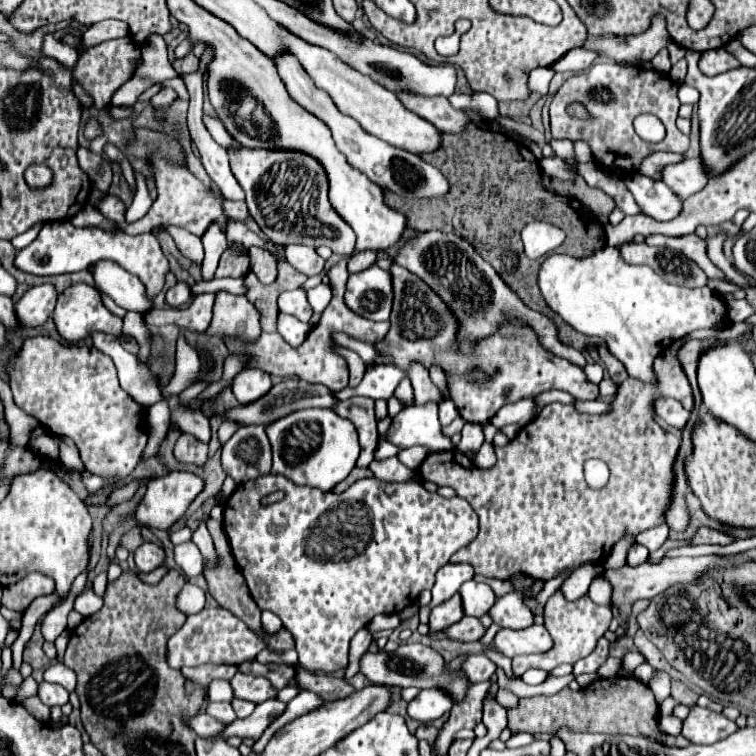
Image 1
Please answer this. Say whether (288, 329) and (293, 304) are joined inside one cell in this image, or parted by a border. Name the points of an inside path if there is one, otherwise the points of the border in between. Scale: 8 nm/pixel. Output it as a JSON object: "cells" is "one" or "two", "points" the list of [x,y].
{"cells":"two","points":[[280,313],[289,314],[293,317],[296,317],[297,319],[303,320],[304,322],[309,322]]}

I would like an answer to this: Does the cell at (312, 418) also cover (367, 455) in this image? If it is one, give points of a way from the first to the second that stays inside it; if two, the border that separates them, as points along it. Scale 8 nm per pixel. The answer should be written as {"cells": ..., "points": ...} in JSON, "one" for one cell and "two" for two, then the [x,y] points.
{"cells":"two","points":[[331,408],[337,415],[349,419],[356,427],[360,445],[360,455],[356,466]]}

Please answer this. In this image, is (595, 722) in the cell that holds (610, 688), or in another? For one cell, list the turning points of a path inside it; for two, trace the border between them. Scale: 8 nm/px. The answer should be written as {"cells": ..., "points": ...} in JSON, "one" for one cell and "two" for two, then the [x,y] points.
{"cells":"one","points":[[603,705]]}

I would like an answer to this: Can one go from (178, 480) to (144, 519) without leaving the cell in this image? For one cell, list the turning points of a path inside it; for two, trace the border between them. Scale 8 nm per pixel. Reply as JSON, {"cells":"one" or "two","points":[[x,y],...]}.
{"cells":"one","points":[[177,501]]}

